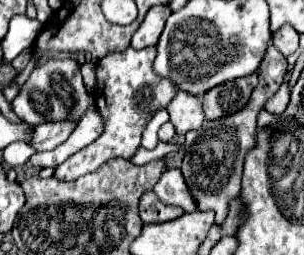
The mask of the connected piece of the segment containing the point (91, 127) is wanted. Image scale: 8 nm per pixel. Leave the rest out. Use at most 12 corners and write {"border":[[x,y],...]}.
{"border":[[89,109],[65,143],[33,155],[25,167],[49,167],[81,151],[103,131]]}

